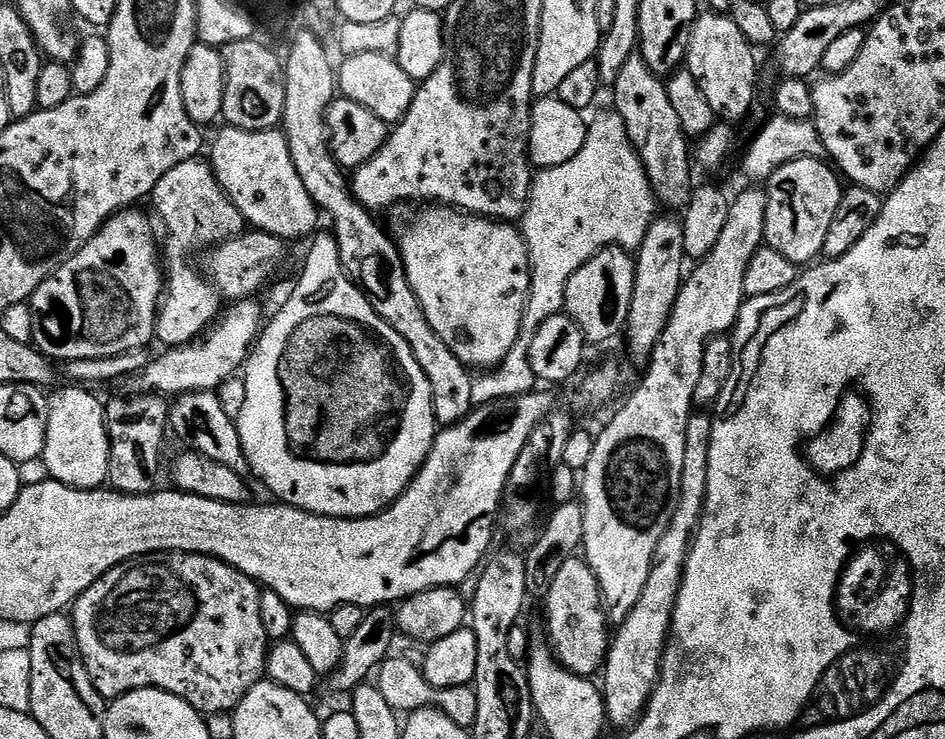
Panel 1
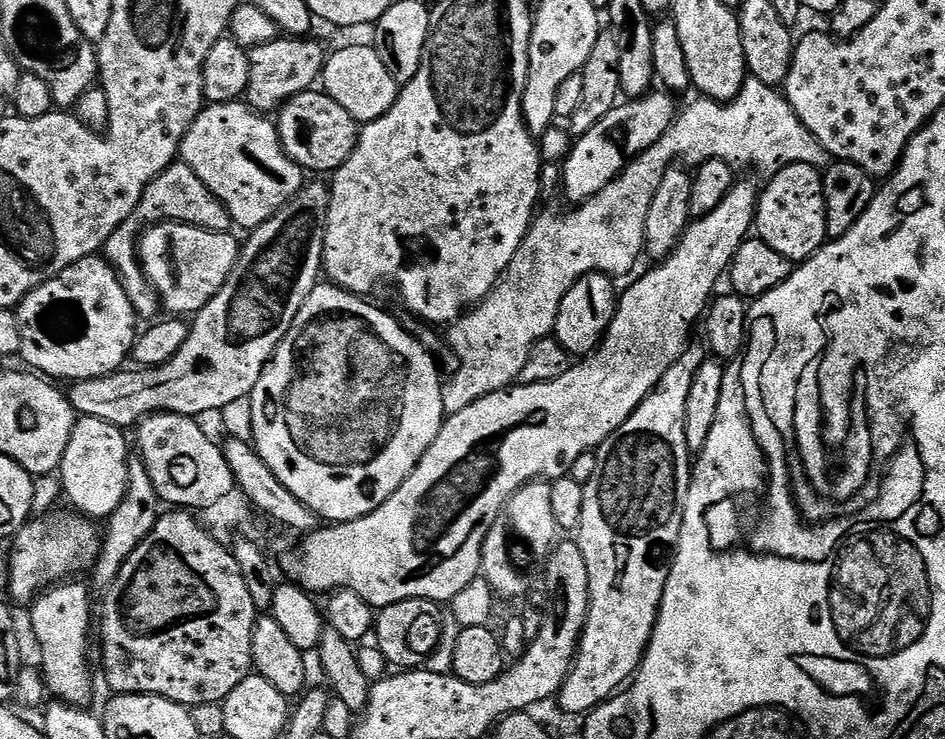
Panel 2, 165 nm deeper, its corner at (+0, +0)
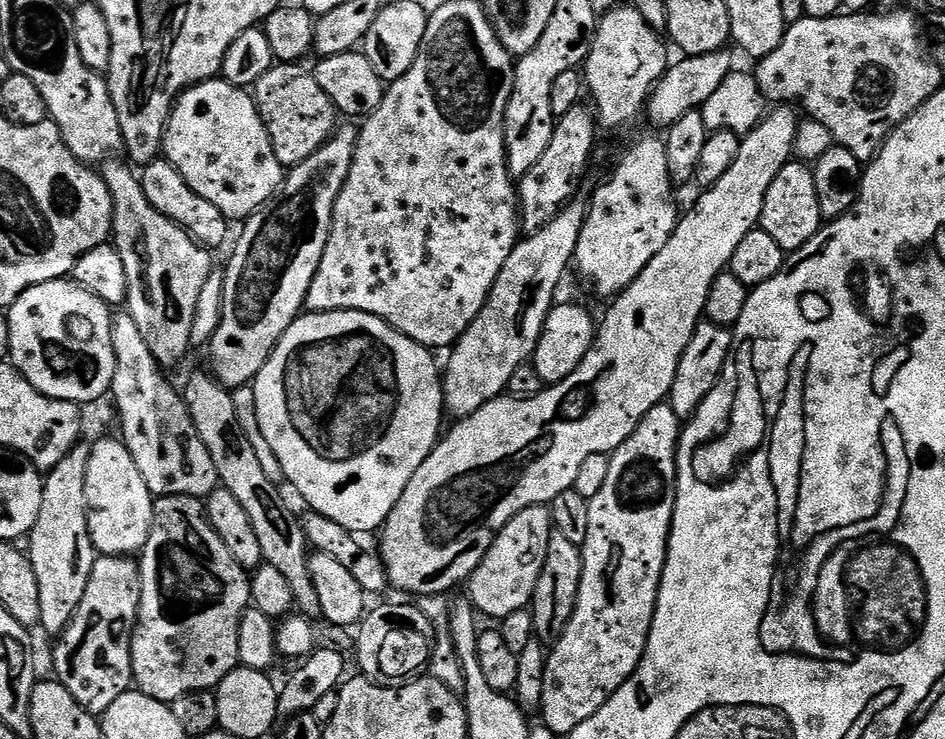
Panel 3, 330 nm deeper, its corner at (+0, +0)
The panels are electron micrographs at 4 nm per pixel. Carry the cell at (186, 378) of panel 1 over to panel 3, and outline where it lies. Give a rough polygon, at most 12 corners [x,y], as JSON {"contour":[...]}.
{"contour":[[358,128],[243,221],[211,371],[255,381],[301,315]]}

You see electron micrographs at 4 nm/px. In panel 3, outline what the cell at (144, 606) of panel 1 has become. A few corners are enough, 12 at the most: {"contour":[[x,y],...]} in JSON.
{"contour":[[194,496],[138,556],[135,687],[171,702],[240,664],[250,576]]}

